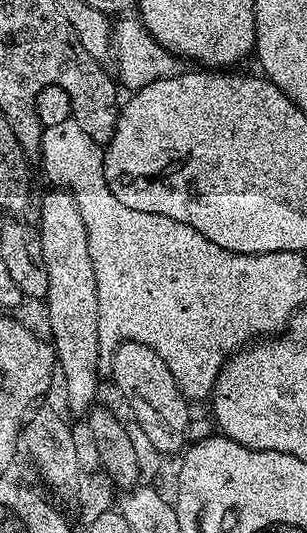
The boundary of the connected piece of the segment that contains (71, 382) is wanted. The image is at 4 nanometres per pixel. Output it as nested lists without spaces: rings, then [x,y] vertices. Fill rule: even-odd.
[[[69,190],[50,192],[42,200],[42,221],[37,221],[40,246],[44,246],[44,262],[48,265],[48,294],[44,301],[54,345],[60,380],[66,383],[66,400],[79,414],[90,411],[98,396],[98,303],[96,274],[92,274],[92,258],[88,258],[88,233],[80,216],[76,198]]]

